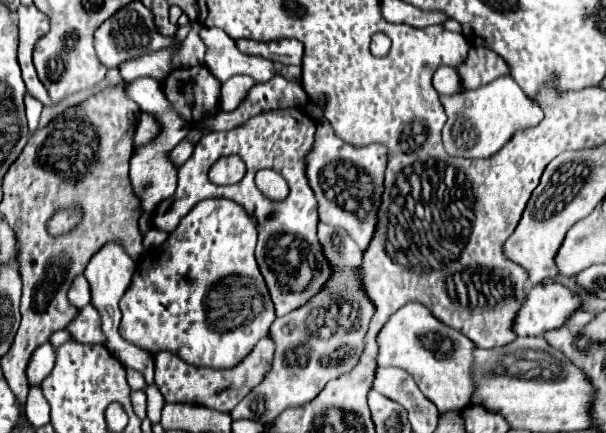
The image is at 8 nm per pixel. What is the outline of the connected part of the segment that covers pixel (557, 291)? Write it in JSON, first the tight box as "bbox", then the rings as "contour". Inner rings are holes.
{"bbox":[515,282,581,336],"contour":[[[543,282],[531,288],[519,316],[515,318],[517,336],[541,336],[547,330],[561,328],[573,312],[581,308],[577,292],[557,282]]]}

